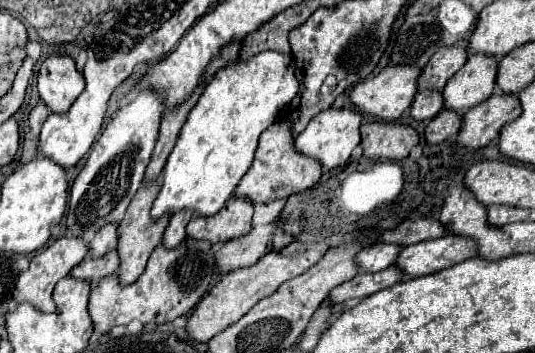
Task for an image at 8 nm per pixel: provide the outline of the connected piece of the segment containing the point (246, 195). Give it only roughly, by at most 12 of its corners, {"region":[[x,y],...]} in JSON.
{"region":[[274,122],[234,196],[252,204],[312,188],[320,164]]}

